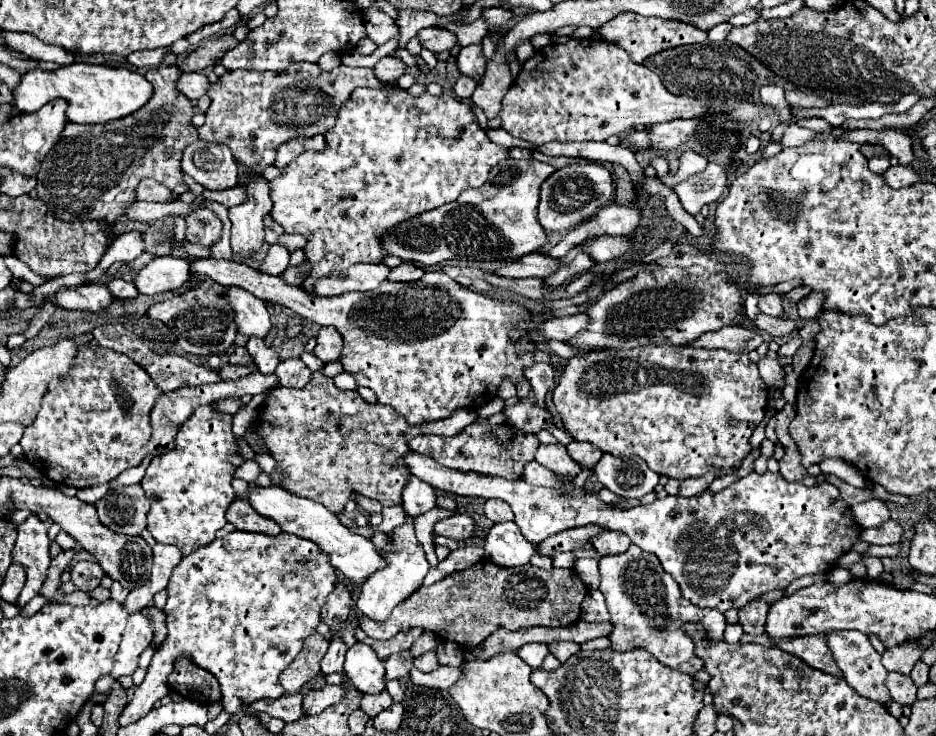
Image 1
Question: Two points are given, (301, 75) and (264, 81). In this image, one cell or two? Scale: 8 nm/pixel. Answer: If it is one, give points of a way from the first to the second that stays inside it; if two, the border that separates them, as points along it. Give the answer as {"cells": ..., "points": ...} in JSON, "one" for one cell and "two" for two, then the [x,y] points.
{"cells":"one","points":[[282,82]]}

